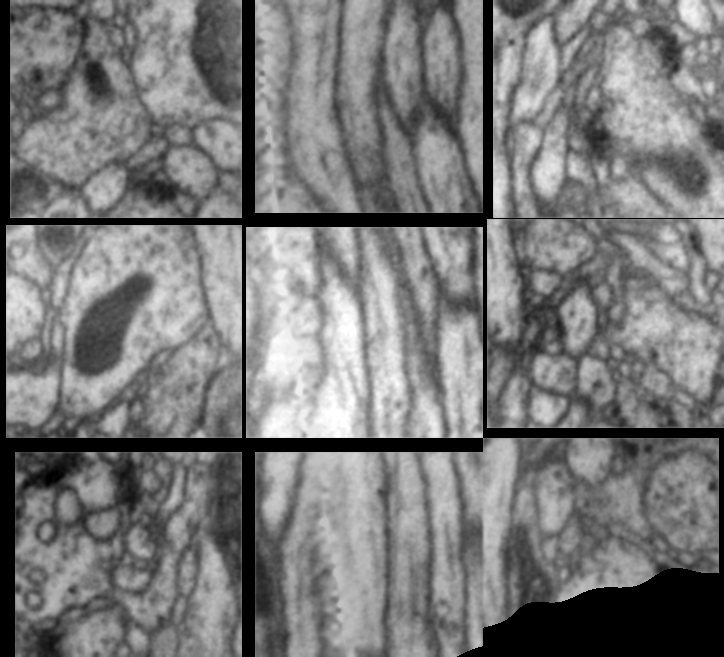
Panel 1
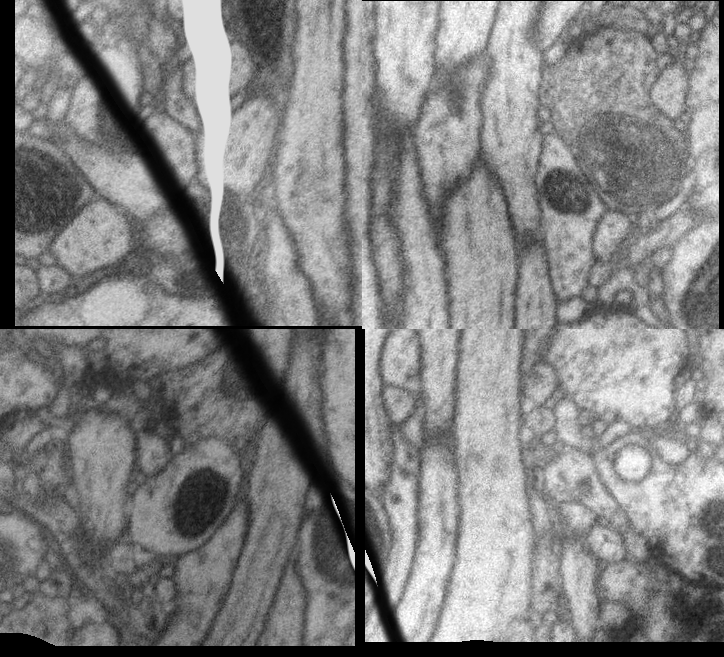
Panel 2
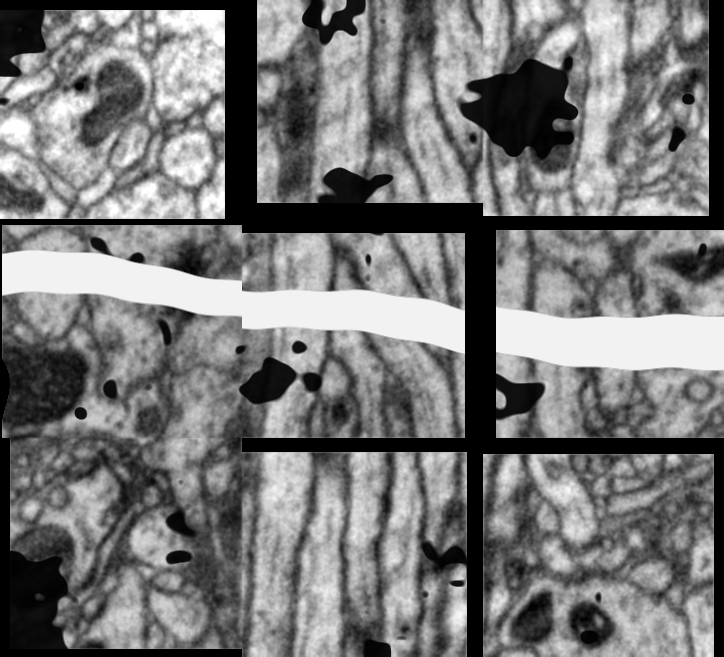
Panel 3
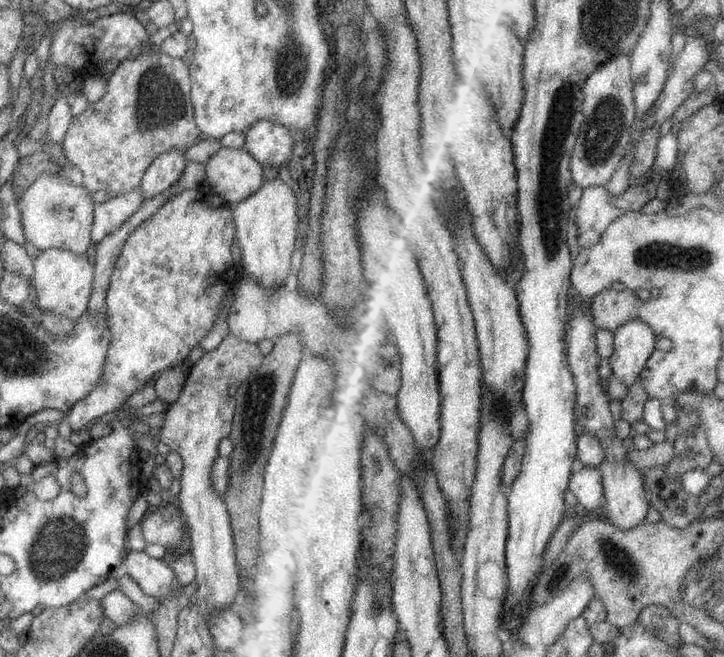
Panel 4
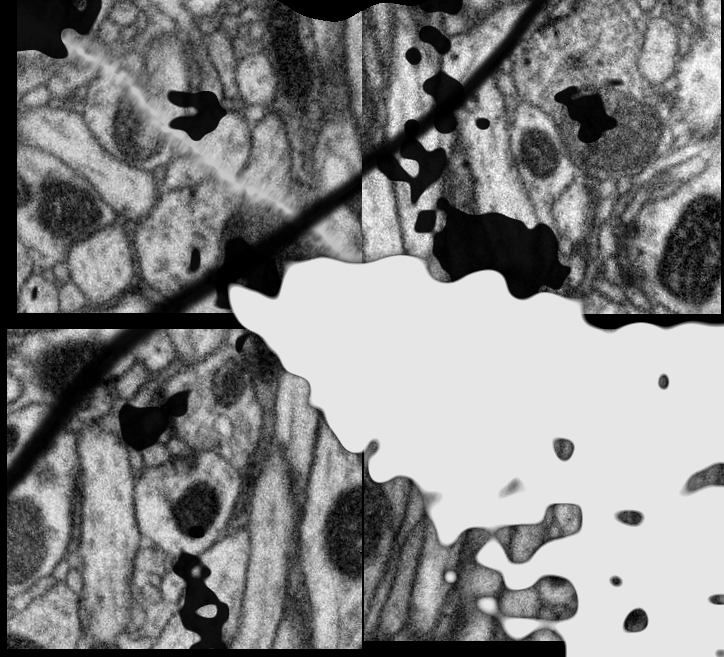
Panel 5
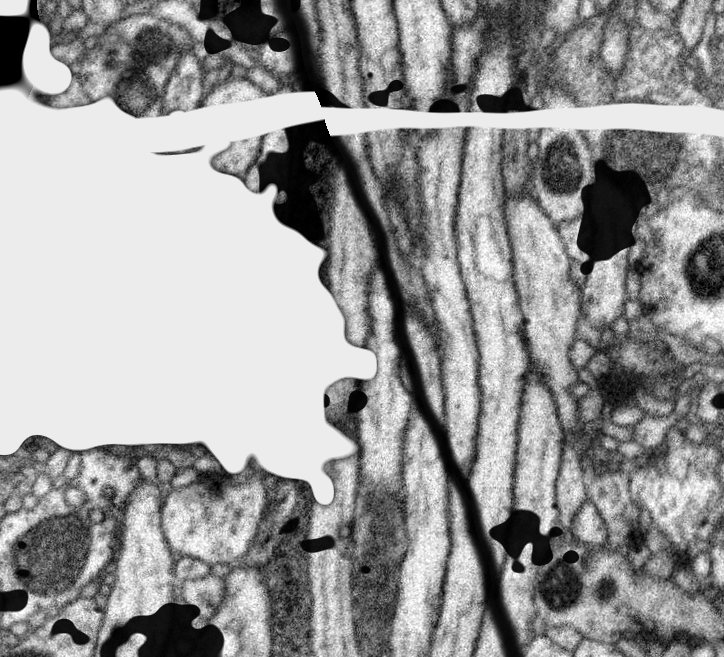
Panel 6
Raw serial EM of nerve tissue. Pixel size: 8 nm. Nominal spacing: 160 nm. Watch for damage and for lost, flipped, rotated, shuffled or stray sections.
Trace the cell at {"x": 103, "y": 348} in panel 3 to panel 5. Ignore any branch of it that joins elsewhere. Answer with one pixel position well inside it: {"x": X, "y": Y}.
{"x": 177, "y": 248}

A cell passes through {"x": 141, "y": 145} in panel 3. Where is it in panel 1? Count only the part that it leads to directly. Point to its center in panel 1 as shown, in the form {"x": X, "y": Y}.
{"x": 103, "y": 189}

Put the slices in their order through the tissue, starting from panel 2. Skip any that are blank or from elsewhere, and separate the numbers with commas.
2, 5, 6, 3, 4, 1

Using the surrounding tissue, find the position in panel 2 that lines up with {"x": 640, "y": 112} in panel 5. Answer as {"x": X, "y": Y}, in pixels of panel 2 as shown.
{"x": 664, "y": 142}

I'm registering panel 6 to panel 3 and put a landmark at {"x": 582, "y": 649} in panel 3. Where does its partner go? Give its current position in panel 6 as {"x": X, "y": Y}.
{"x": 601, "y": 613}

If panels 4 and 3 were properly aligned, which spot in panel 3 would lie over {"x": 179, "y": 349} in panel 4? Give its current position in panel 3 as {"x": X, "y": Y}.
{"x": 156, "y": 380}

